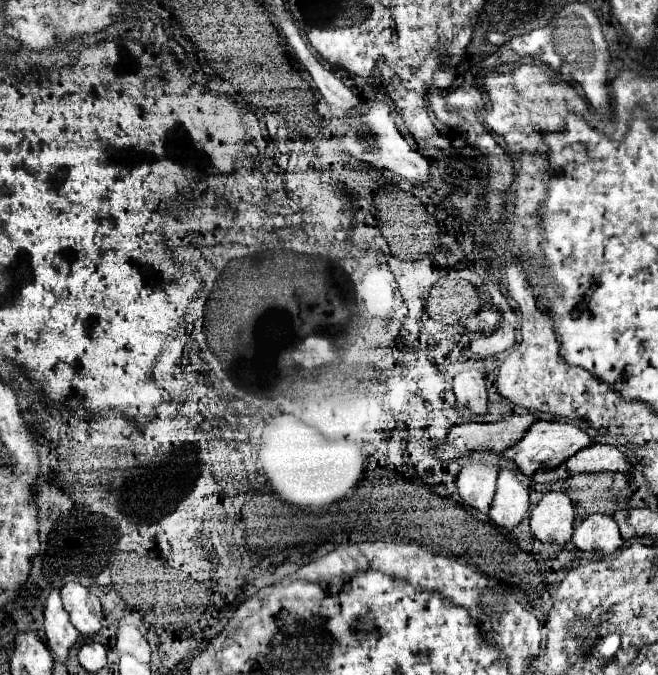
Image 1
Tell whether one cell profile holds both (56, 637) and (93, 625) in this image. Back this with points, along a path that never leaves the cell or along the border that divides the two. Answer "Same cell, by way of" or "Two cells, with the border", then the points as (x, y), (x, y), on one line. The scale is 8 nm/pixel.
Two cells, with the border (60, 587), (61, 600), (65, 610), (69, 613), (71, 624), (80, 632), (81, 637)

